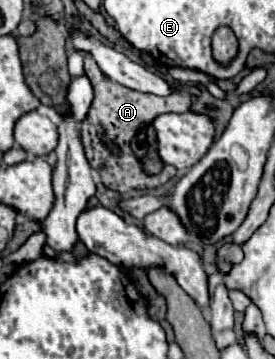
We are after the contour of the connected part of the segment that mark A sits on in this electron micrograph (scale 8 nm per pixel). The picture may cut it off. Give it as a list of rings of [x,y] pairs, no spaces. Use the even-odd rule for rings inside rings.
[[[85,59],[85,73],[93,83],[95,99],[93,99],[93,107],[89,109],[89,115],[85,117],[85,123],[81,123],[81,135],[83,135],[85,157],[89,165],[99,173],[101,183],[107,189],[127,193],[129,189],[155,189],[165,185],[169,179],[173,179],[177,175],[177,169],[169,171],[169,167],[165,167],[161,175],[147,175],[139,159],[131,151],[129,143],[143,127],[153,123],[157,115],[187,113],[193,103],[193,97],[187,93],[171,93],[167,97],[157,97],[157,95],[145,95],[127,89],[119,83],[113,83],[109,77],[105,77],[97,67],[97,63],[93,63],[93,59]]]

